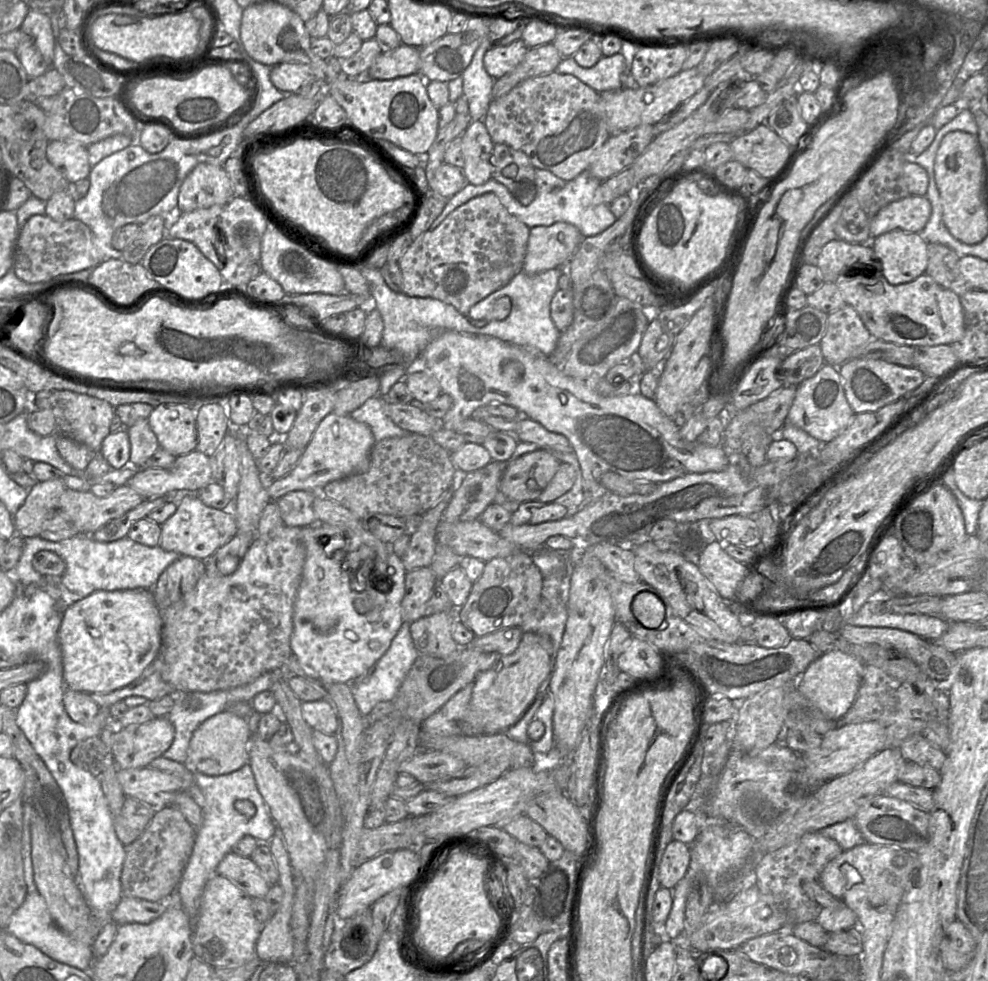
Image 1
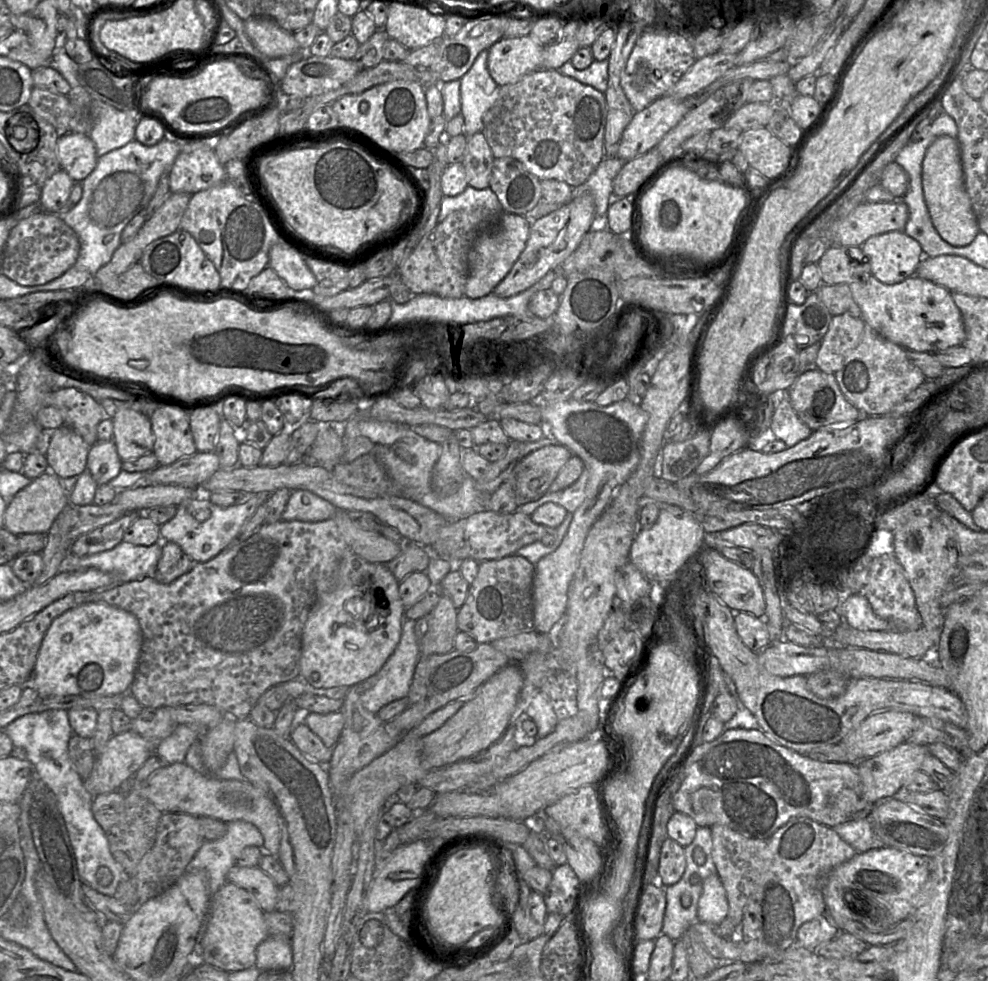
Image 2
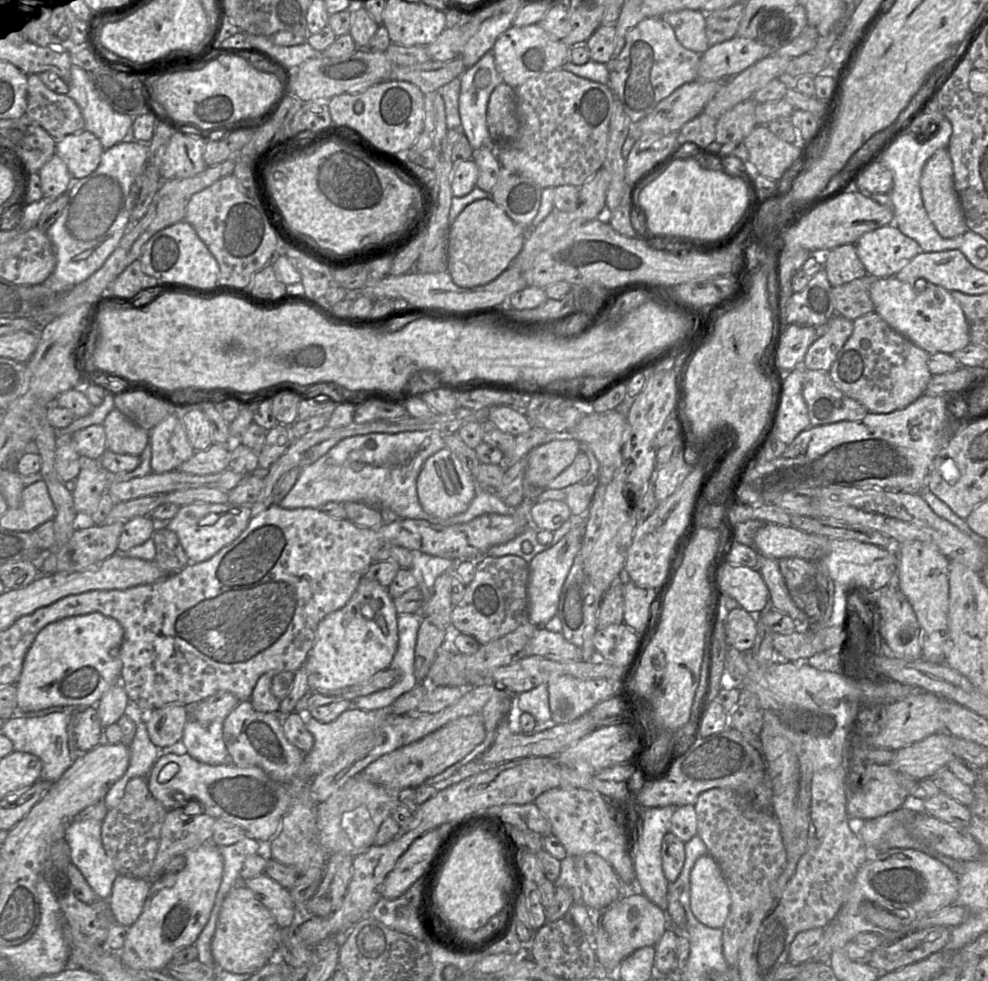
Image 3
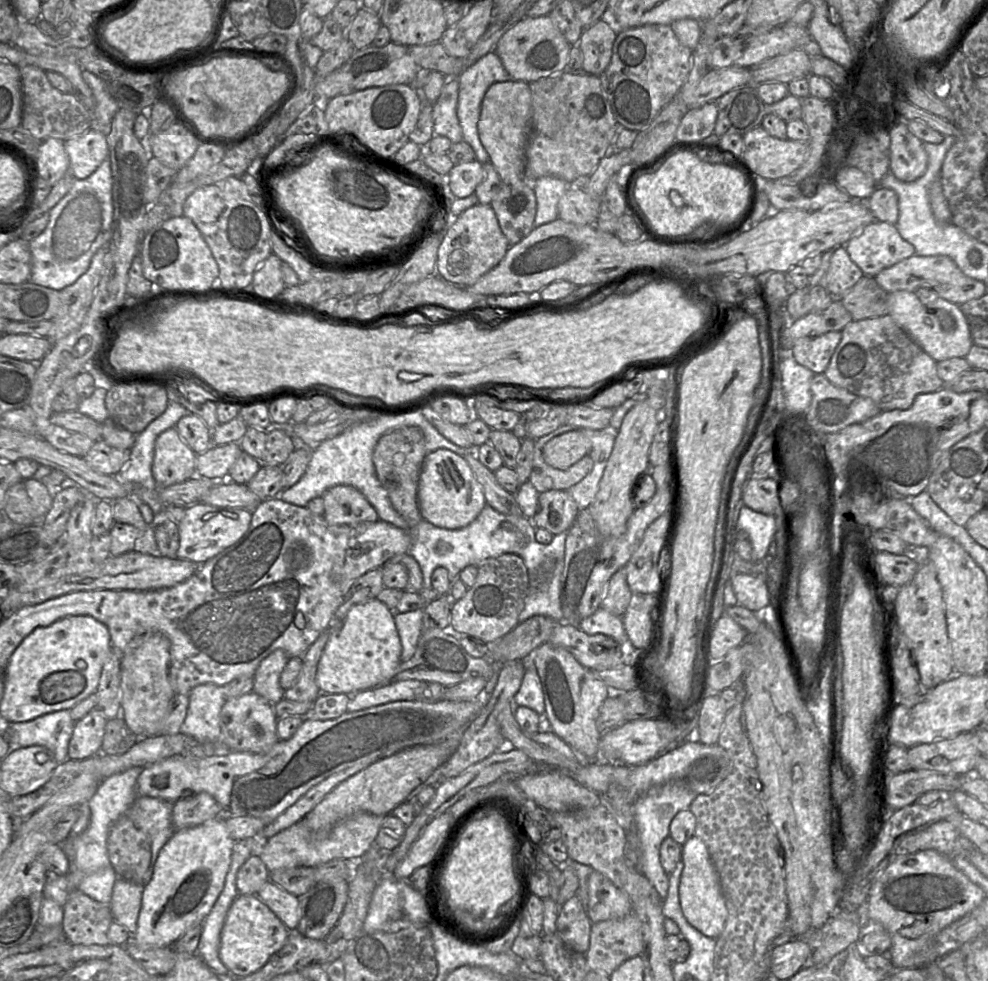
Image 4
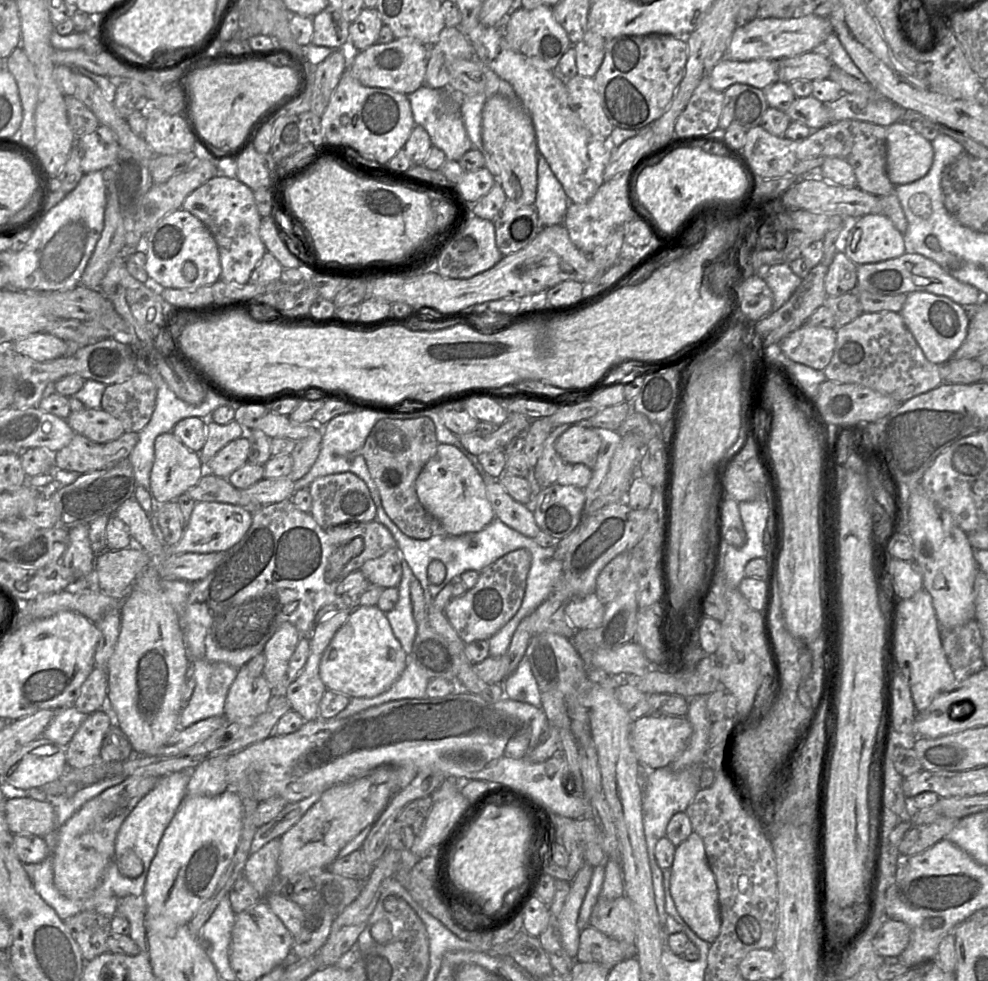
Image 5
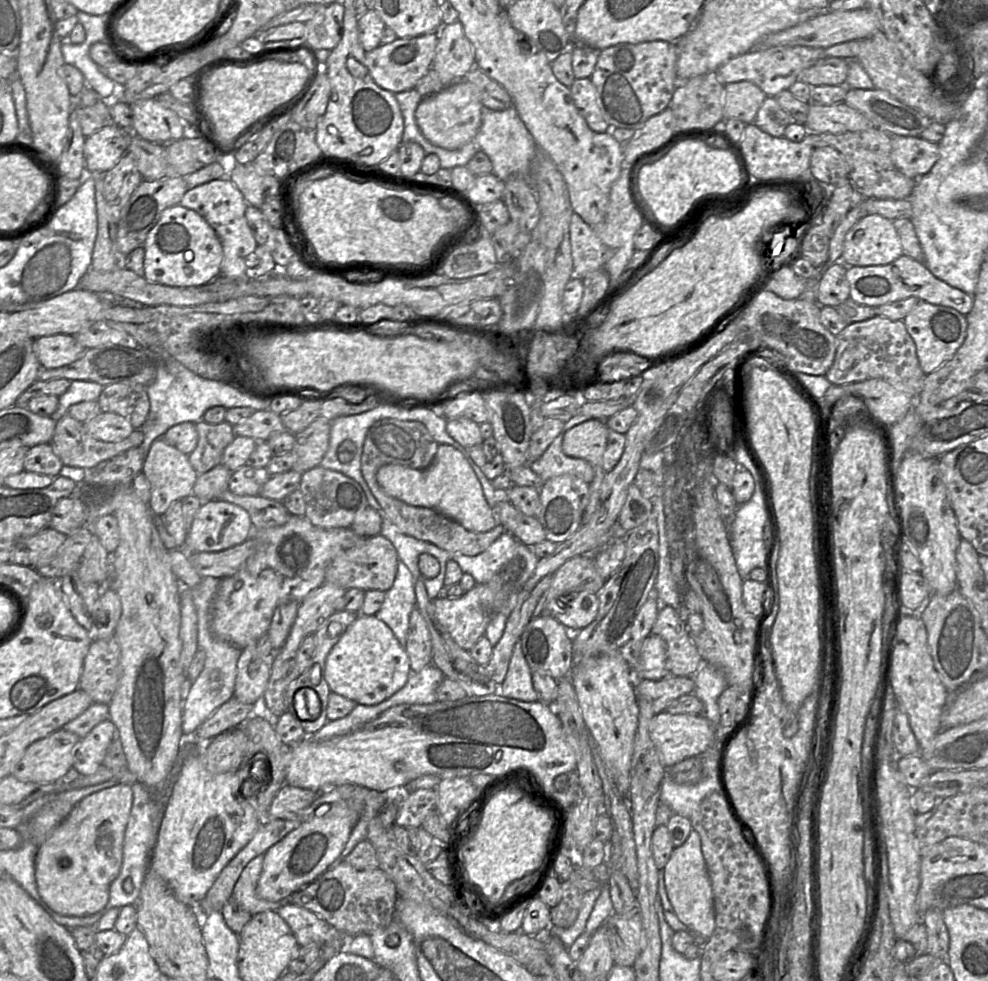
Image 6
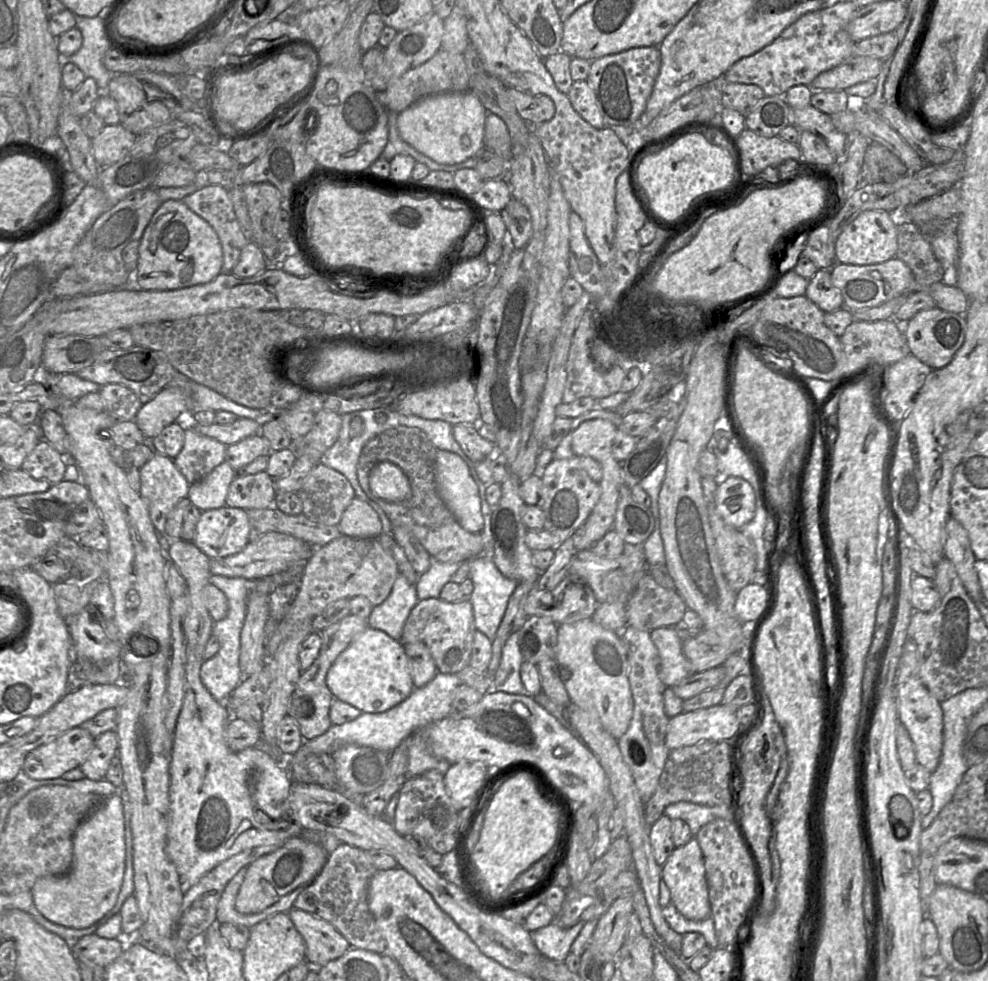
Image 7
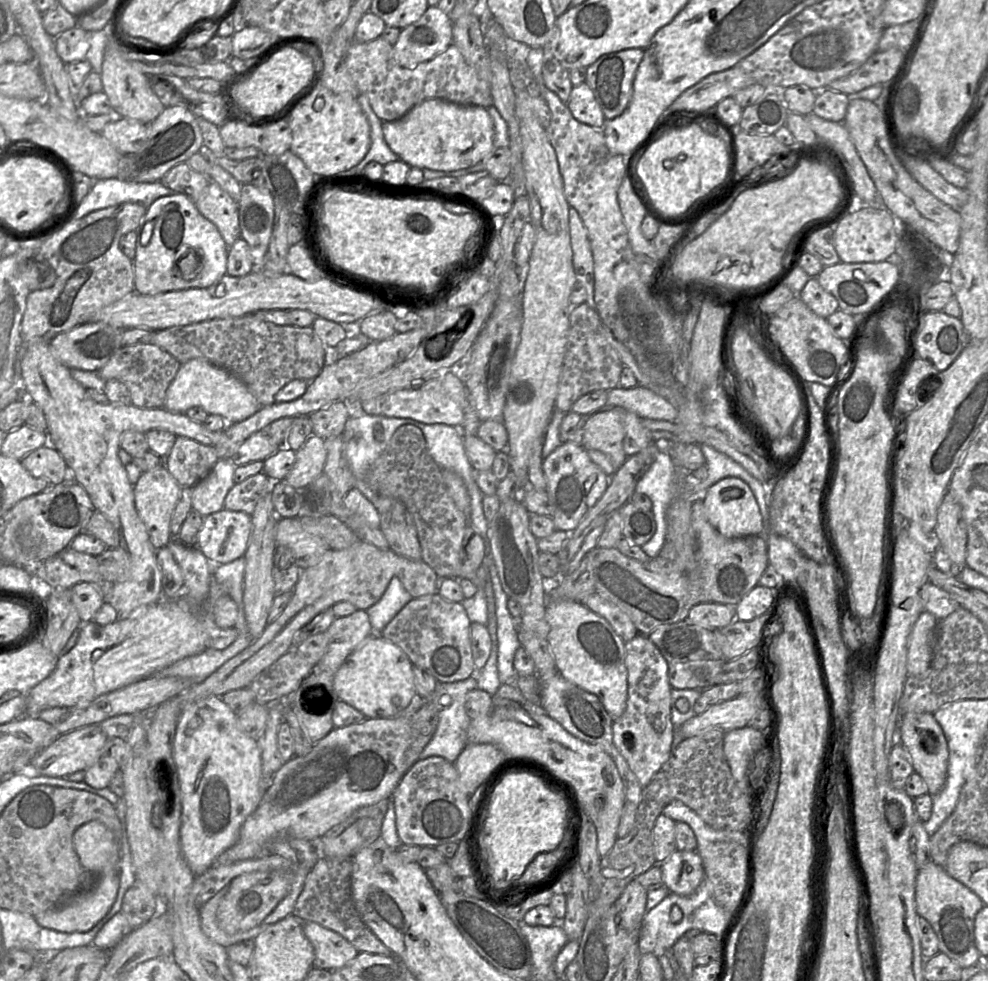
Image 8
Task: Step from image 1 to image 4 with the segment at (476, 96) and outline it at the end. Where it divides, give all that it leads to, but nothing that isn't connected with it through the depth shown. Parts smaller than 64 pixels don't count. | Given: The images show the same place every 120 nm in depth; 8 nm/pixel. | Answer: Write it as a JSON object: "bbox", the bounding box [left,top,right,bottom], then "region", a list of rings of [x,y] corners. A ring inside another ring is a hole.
{"bbox":[457,51,511,164],"region":[[[490,51],[473,65],[463,70],[457,77],[459,82],[457,117],[462,129],[463,140],[474,150],[476,160],[481,164],[489,163],[490,157],[483,147],[478,134],[481,103],[487,89],[496,82],[506,82],[511,78],[495,51]]]}

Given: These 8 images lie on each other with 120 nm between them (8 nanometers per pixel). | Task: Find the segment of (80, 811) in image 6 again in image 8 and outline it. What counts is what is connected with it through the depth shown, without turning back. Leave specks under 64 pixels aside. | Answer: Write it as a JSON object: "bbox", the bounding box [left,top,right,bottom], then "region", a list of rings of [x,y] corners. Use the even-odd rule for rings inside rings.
{"bbox":[35,820,120,932],"region":[[[91,820],[79,826],[73,833],[73,845],[81,865],[97,876],[95,884],[76,895],[64,905],[35,916],[44,928],[60,932],[85,932],[96,925],[112,907],[119,888],[120,845],[113,832],[102,822]]]}

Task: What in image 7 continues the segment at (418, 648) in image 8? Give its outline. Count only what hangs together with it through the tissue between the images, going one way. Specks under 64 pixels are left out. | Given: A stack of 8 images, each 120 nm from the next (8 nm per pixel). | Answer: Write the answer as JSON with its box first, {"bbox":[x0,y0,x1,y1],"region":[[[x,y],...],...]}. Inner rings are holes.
{"bbox":[401,597,476,674],"region":[[[440,597],[418,600],[407,617],[401,643],[422,641],[429,648],[437,672],[456,674],[470,665],[474,634],[476,631],[473,606],[468,598],[447,602]]]}

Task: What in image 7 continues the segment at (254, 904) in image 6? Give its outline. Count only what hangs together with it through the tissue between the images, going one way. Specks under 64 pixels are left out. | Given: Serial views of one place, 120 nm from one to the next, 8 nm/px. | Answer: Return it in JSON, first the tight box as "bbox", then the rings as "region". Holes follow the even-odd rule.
{"bbox":[216,867,305,929],"region":[[[247,867],[241,869],[226,885],[216,911],[216,924],[230,923],[244,925],[248,929],[267,919],[273,913],[282,913],[280,909],[289,906],[289,902],[296,899],[305,887],[299,887],[283,896],[278,902],[257,914],[241,914],[235,909],[235,900],[243,883]]]}

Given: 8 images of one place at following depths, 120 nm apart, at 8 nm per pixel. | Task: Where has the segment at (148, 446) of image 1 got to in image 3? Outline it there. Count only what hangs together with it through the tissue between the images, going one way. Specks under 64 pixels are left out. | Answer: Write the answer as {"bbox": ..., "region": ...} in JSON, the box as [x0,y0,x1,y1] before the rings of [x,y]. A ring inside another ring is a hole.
{"bbox":[102,409,150,455],"region":[[[113,409],[102,423],[106,448],[117,454],[141,455],[150,440],[150,431],[140,427],[118,409]]]}

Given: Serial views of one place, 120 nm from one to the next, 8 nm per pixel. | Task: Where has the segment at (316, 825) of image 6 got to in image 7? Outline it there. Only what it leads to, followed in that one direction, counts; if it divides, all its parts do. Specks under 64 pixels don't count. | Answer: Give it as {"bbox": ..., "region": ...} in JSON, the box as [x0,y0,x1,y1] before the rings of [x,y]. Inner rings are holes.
{"bbox":[235,831,328,915],"region":[[[303,831],[301,835],[292,837],[274,852],[260,857],[247,867],[246,875],[235,900],[235,909],[245,915],[257,914],[278,902],[283,896],[299,887],[306,887],[327,863],[328,854],[316,841],[310,840],[315,833]]]}

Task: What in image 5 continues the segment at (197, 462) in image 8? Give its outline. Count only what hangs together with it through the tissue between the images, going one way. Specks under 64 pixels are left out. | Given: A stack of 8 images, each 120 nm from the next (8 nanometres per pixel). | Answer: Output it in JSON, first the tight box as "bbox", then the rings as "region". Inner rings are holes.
{"bbox":[198,420,246,466],"region":[[[212,420],[206,421],[206,441],[198,453],[204,466],[215,454],[229,442],[245,435],[246,431],[241,424],[232,420],[227,424],[217,424]]]}

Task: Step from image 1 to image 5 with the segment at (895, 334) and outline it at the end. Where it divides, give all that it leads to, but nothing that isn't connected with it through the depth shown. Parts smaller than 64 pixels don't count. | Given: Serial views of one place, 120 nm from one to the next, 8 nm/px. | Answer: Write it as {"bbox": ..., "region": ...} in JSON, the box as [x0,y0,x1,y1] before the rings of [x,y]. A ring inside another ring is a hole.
{"bbox":[899,291,970,365],"region":[[[925,291],[910,292],[899,313],[927,360],[937,365],[950,360],[968,333],[970,321],[965,308],[946,296]]]}

